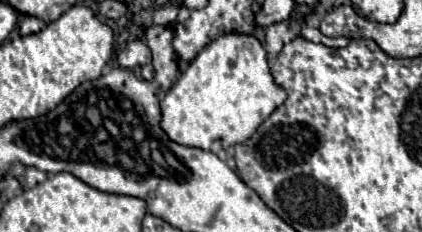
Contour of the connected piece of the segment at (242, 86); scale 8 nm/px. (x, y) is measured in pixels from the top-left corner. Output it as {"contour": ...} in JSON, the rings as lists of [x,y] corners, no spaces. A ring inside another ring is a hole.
{"contour":[[[223,34],[197,54],[197,58],[189,64],[189,68],[181,74],[181,78],[171,86],[167,96],[161,100],[159,124],[173,142],[217,154],[233,144],[251,138],[257,126],[261,126],[261,122],[265,122],[265,118],[269,118],[269,114],[277,110],[277,106],[281,106],[285,98],[287,94],[271,78],[265,48],[261,46],[261,42],[249,34]]]}

